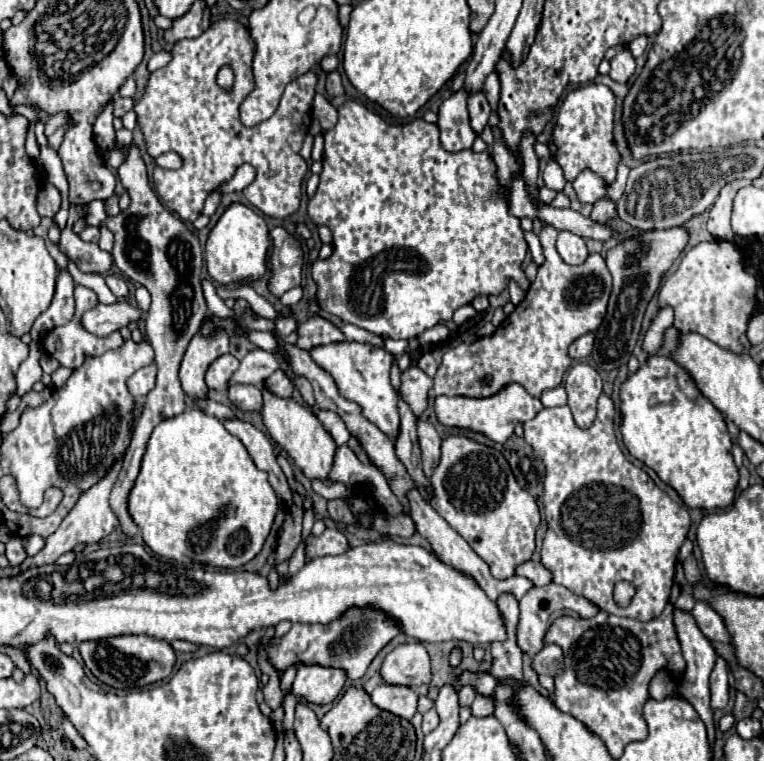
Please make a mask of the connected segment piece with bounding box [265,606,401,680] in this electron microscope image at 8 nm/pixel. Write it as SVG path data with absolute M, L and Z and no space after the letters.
M353 606L329 624L293 624L285 636L269 638L265 650L269 664L277 672L285 672L293 664L317 664L325 668L341 668L349 680L359 680L367 672L373 658L381 652L381 648L387 646L399 632L401 624L383 610L375 606Z

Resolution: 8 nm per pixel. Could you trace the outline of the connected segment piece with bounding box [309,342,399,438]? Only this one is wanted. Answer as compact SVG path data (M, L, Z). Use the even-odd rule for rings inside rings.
M339 342L339 344L327 344L313 348L311 358L325 368L337 382L341 394L347 400L357 402L363 408L363 416L373 422L377 428L381 428L387 436L395 438L395 432L399 428L399 414L397 414L397 394L391 386L391 366L395 362L395 356L387 352L381 346L373 344L361 344L361 342Z

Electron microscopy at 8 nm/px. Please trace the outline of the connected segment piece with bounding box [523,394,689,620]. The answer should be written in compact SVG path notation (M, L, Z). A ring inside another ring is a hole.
M601 394L597 418L587 430L575 426L569 406L543 408L535 418L523 424L527 444L535 448L547 470L543 508L549 528L541 548L541 564L551 568L555 584L561 584L573 594L587 598L599 610L615 616L649 620L651 616L659 616L669 602L677 554L689 530L689 512L685 506L675 504L661 488L657 488L645 470L627 460L617 444L613 416L613 400ZM619 580L627 580L637 588L637 594L627 608L613 602L613 586Z

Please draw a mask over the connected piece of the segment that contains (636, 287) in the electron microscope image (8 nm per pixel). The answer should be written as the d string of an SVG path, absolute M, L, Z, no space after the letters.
M675 226L667 230L641 232L633 238L621 240L617 246L613 246L607 252L605 260L613 276L613 290L611 290L611 298L609 298L603 324L595 332L595 346L593 346L591 356L597 368L609 372L609 370L615 370L627 364L637 344L637 338L639 338L641 318L645 314L645 308L649 300L653 298L653 294L657 292L657 288L661 286L665 272L685 250L687 242L689 242L689 232L685 230L685 226Z

